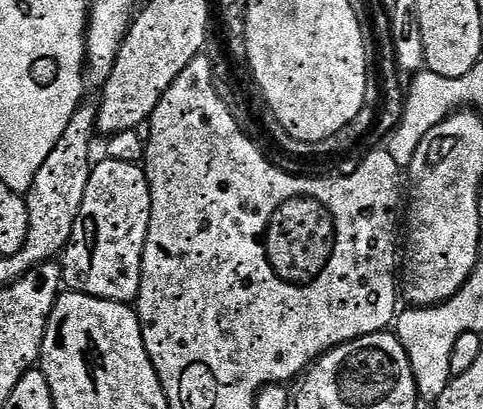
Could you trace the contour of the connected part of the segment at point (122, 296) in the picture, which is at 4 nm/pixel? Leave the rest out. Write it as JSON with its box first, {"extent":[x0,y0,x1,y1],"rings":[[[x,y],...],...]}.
{"extent":[62,159,150,305],"rings":[[[101,159],[93,167],[86,194],[78,218],[74,222],[72,237],[62,253],[64,283],[71,291],[85,292],[100,300],[114,300],[117,304],[131,305],[140,293],[140,275],[142,274],[142,254],[146,246],[146,234],[150,230],[150,186],[148,173],[140,164]]]}

